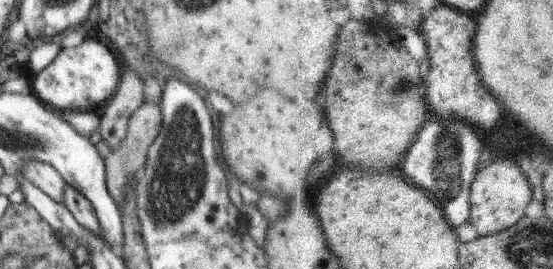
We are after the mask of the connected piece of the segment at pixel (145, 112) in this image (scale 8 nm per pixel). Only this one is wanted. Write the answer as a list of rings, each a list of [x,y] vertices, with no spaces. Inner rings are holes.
[[[144,102],[138,109],[133,112],[133,116],[129,118],[127,134],[121,142],[121,146],[117,150],[110,150],[105,158],[106,168],[106,184],[109,194],[114,200],[121,204],[125,198],[125,190],[131,182],[131,178],[136,178],[141,173],[141,169],[145,168],[147,162],[147,150],[151,148],[151,144],[155,142],[159,132],[162,129],[162,112],[159,105]]]

